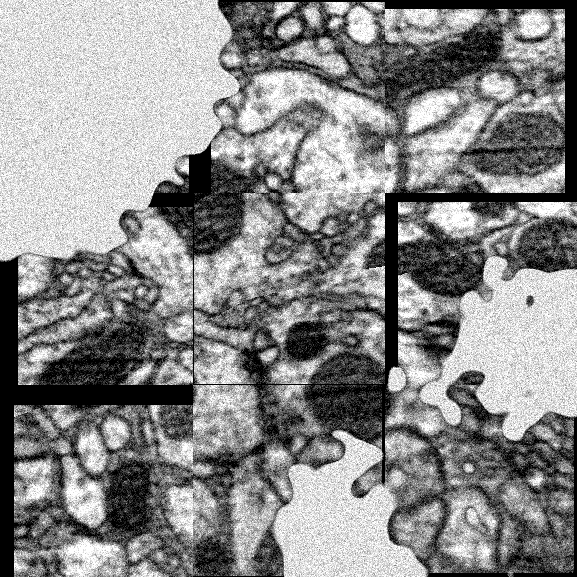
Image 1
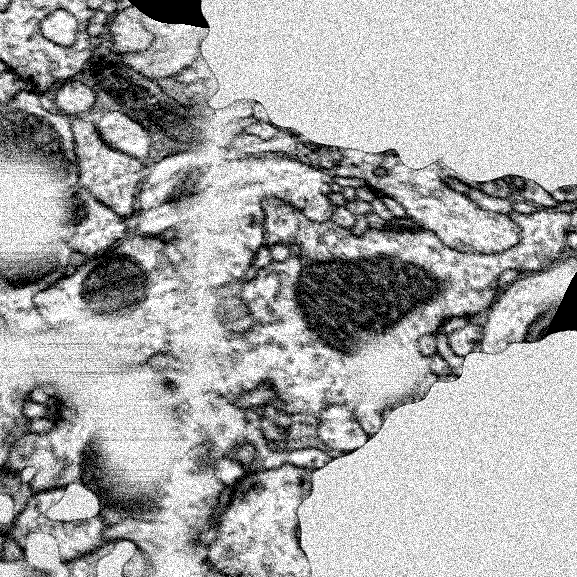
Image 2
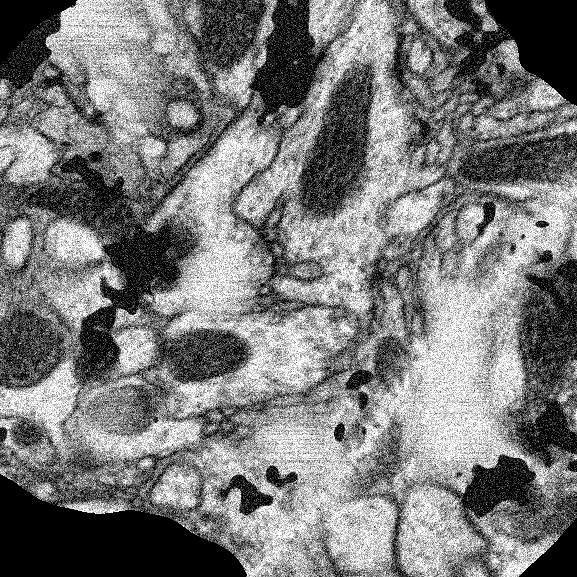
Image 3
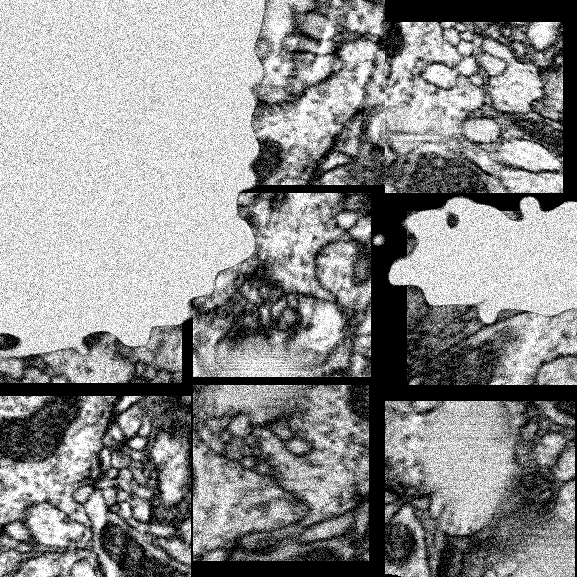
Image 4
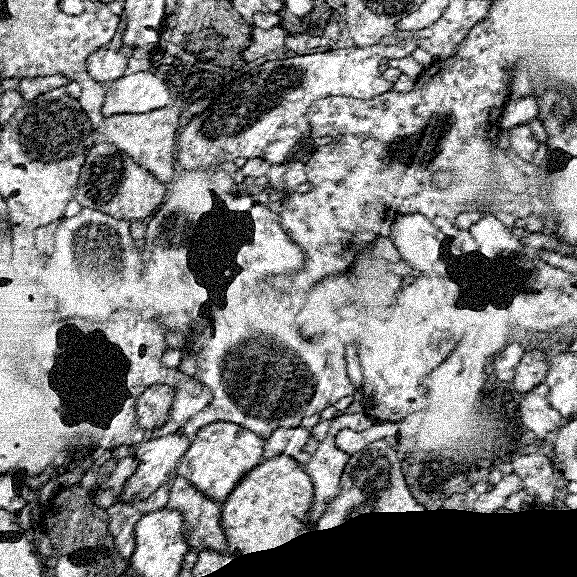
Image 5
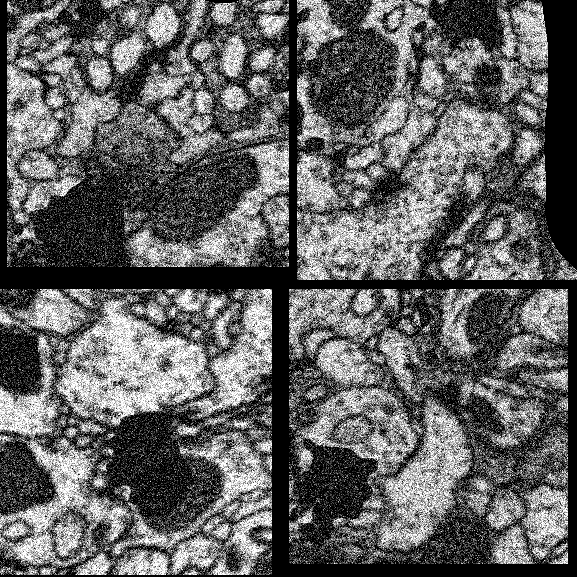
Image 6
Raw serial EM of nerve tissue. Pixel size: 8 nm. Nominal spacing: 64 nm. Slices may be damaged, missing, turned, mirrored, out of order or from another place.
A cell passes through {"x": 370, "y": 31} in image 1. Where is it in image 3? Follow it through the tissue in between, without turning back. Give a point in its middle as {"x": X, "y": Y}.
{"x": 121, "y": 136}

